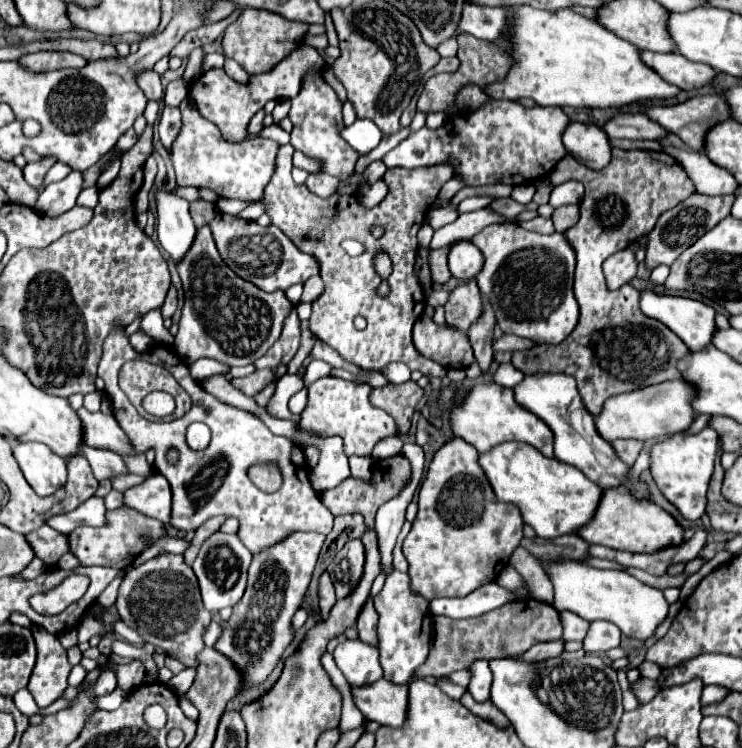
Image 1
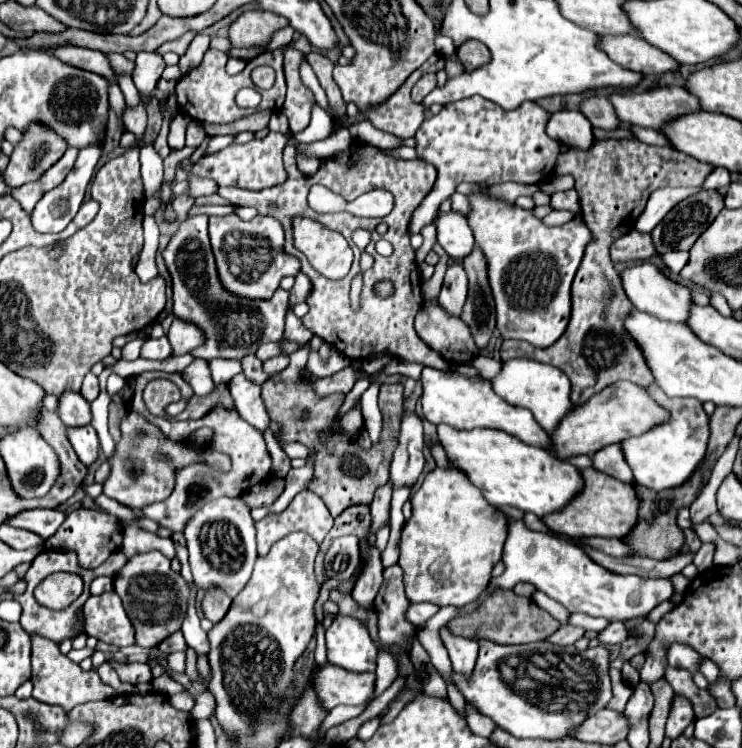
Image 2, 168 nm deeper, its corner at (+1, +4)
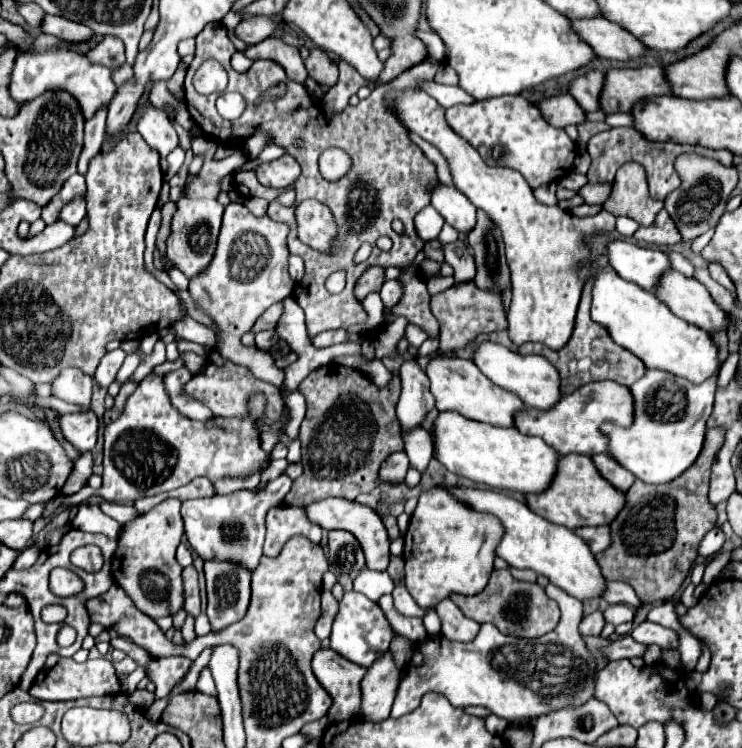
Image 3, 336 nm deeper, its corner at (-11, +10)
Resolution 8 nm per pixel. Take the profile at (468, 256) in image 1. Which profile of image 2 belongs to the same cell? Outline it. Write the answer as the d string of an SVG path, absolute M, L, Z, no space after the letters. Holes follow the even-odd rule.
M454 210L440 212L434 224L438 232L438 242L450 254L450 258L462 260L464 256L472 252L474 236L464 214L454 212Z

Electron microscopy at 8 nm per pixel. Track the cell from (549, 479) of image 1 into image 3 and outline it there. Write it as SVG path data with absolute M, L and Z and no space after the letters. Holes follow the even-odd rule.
M440 412L434 424L434 450L434 456L450 472L494 490L510 490L524 496L546 492L558 472L560 462L560 454L542 438L520 434L516 428L476 422L456 412Z

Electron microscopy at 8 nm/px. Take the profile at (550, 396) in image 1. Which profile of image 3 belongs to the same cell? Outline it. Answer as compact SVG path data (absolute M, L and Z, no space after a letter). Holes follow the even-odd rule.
M484 342L484 344L476 346L476 352L474 352L472 360L480 368L480 372L486 374L496 386L502 386L502 388L514 392L526 406L532 406L532 408L538 408L538 410L550 410L562 398L560 372L554 368L552 362L548 362L540 354L522 356L518 352L512 352L504 346L500 346L500 344Z

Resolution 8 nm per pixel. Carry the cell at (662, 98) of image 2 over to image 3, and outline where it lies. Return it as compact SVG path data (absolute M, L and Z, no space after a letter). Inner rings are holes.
M642 66L642 68L620 68L606 74L604 94L600 98L602 110L630 112L638 102L654 96L674 96L670 82L662 66Z

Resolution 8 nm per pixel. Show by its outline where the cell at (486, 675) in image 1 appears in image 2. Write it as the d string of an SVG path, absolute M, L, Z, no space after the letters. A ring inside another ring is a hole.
M442 626L442 630L440 630L440 638L448 650L454 672L470 674L474 670L474 664L478 658L478 642L472 638L454 636L454 634L450 634L450 630L446 626Z

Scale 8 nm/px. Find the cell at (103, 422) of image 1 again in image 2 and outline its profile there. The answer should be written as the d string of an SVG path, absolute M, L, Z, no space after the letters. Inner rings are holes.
M72 390L60 394L56 412L66 426L84 426L90 424L92 420L90 404L82 398L80 392L72 392Z

